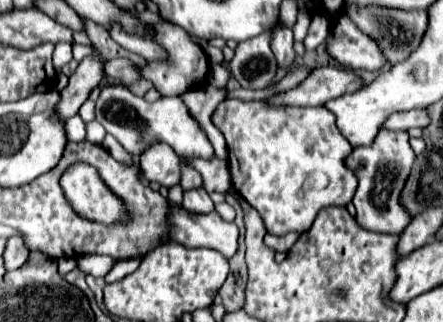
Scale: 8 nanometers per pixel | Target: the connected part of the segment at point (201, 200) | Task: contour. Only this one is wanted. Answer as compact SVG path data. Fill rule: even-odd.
M191 189L187 193L183 193L183 209L191 211L191 213L211 213L213 211L213 201L207 195L205 189Z

